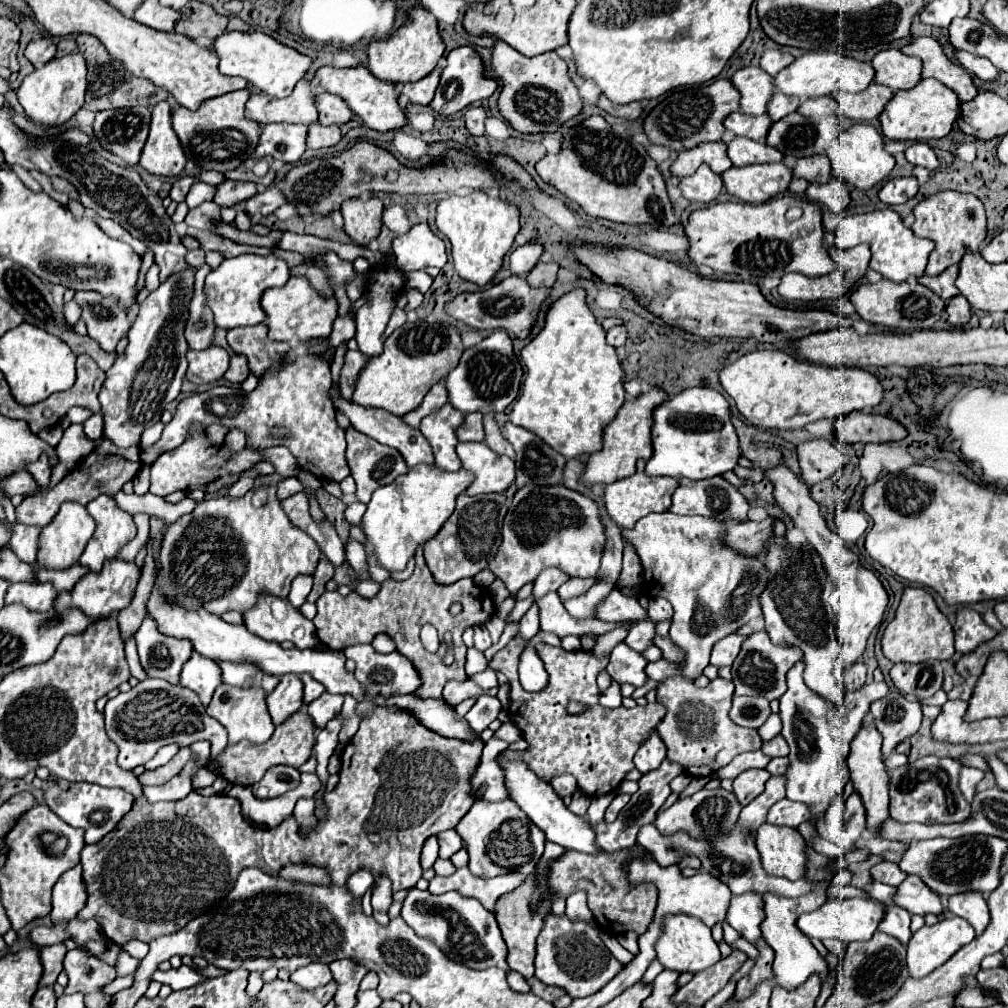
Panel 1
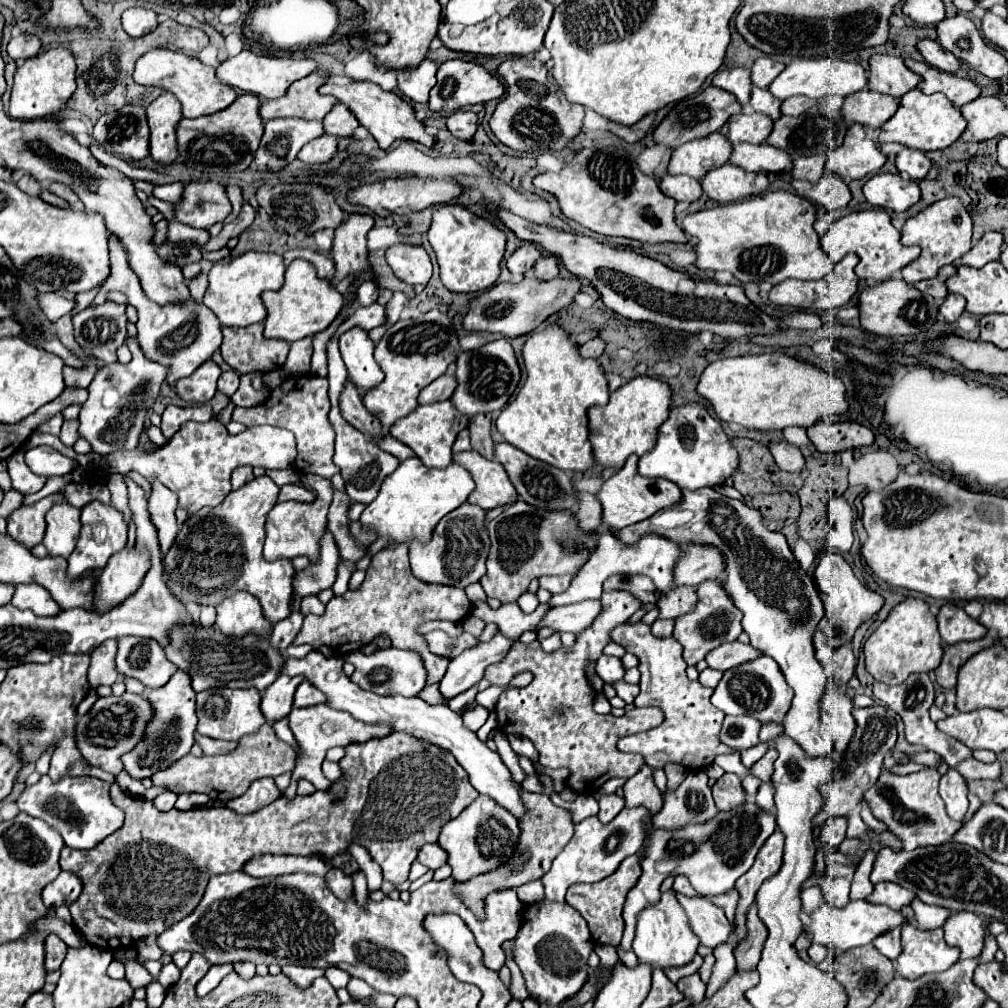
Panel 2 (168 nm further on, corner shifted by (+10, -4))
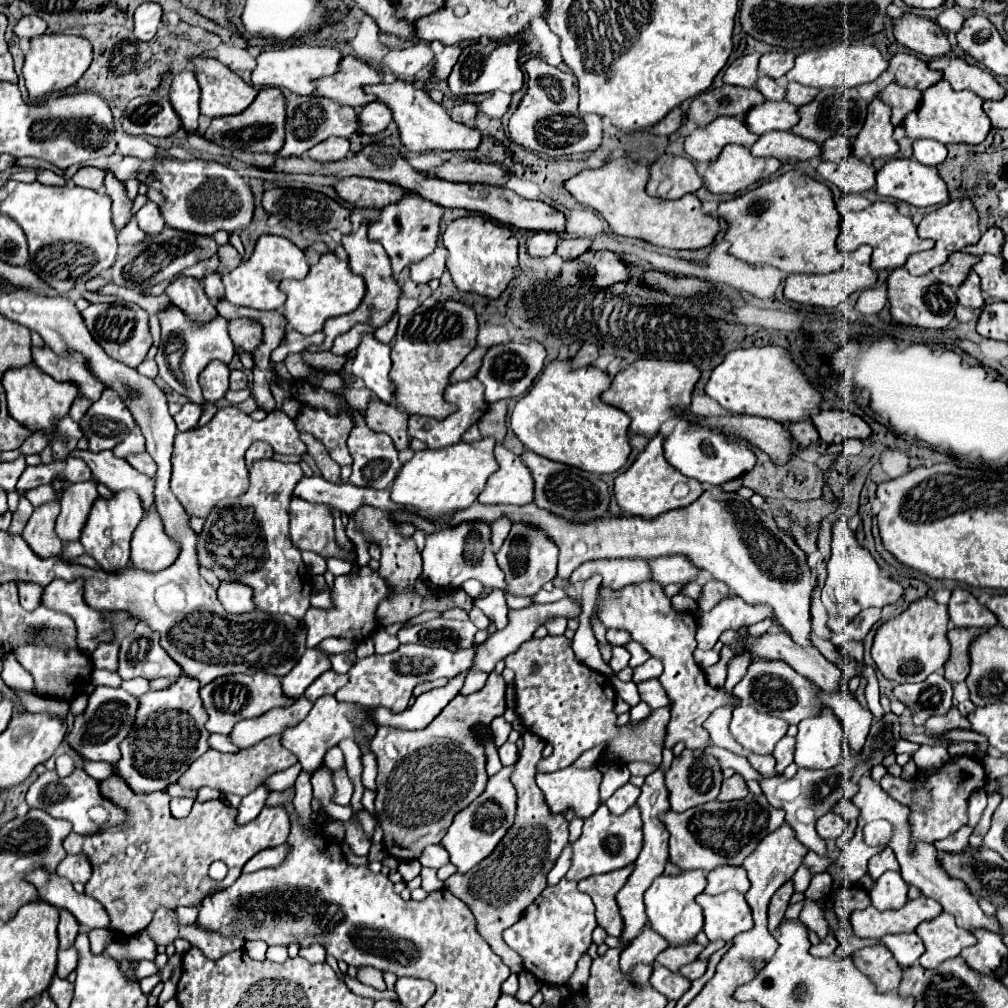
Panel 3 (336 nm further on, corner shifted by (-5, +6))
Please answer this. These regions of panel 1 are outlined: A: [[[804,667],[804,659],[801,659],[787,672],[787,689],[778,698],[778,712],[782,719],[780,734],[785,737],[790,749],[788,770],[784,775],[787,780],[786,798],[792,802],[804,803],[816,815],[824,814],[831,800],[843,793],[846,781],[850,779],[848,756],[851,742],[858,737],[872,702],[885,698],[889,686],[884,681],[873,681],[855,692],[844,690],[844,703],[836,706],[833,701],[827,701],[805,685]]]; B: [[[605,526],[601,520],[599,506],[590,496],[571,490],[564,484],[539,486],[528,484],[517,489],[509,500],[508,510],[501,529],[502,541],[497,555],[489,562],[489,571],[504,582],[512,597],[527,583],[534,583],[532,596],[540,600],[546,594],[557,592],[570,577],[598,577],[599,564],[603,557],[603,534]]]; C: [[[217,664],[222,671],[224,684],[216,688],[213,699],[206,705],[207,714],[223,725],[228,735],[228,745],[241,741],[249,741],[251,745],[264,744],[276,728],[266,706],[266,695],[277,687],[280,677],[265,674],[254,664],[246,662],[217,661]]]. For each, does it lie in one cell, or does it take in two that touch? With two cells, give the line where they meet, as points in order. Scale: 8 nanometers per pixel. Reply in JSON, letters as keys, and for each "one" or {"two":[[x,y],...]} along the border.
{"A":"one","B":{"two":[[569,577],[559,567],[551,566],[546,567],[533,580],[534,582]]},"C":{"two":[[224,683],[241,688],[258,686],[266,694]]}}

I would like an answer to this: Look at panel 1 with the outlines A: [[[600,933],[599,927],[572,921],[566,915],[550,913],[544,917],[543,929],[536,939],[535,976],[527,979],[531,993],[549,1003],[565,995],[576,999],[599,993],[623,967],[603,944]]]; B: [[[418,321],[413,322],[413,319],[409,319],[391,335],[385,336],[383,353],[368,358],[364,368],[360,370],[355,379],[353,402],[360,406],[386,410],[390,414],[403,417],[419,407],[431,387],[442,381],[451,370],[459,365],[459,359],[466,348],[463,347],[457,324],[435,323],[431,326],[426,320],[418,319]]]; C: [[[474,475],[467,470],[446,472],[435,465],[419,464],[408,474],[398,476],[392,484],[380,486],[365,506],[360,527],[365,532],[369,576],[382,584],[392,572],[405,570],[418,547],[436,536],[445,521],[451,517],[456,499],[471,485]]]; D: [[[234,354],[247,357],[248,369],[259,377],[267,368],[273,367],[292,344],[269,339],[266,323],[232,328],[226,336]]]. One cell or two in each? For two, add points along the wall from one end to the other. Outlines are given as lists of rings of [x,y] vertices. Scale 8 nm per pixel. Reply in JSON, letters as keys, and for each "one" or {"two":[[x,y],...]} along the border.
{"A":{"two":[[534,978],[537,977],[545,984],[558,985],[568,994]]},"B":"one","C":{"two":[[369,552],[378,563],[390,573]]},"D":"one"}

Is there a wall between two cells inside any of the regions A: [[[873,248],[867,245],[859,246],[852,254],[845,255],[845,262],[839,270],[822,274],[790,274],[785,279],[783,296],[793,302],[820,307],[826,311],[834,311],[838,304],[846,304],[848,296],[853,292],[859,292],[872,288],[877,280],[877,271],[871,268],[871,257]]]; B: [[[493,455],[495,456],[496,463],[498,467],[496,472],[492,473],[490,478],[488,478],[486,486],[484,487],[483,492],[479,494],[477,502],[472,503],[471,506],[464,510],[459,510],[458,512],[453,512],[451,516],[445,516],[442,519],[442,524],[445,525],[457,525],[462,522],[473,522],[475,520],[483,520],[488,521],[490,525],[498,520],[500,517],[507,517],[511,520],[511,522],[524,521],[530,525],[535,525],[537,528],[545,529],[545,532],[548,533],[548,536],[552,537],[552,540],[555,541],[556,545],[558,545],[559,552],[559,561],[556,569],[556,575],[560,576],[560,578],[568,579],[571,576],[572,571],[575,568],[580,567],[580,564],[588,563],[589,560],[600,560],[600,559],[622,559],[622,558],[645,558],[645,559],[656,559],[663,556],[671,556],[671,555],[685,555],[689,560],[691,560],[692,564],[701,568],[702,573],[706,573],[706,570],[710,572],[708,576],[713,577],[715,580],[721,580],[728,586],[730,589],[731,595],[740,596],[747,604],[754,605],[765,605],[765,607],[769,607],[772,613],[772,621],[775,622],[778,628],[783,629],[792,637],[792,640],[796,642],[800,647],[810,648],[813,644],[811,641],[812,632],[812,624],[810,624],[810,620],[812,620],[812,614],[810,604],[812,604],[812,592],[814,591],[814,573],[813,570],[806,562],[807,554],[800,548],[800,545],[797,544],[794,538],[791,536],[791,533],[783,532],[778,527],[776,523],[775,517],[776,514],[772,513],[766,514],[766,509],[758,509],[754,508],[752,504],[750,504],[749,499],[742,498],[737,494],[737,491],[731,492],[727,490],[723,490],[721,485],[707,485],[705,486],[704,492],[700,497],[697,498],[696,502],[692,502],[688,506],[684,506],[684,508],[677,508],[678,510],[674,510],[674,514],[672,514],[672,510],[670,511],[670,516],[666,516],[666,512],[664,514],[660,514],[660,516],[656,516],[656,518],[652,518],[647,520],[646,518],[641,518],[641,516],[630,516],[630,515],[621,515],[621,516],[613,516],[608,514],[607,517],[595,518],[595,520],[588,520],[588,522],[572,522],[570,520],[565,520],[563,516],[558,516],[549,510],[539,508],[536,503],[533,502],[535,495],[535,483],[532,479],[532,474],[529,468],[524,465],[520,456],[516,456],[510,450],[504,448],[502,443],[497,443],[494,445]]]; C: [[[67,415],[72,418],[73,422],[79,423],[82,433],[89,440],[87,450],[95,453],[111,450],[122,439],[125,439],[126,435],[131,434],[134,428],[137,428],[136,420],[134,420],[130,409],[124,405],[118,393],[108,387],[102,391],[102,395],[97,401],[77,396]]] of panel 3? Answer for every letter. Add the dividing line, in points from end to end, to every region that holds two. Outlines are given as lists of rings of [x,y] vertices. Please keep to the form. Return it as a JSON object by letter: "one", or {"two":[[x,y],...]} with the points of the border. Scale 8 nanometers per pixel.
{"A":"one","B":{"two":[[477,500],[479,503],[484,504],[516,505],[524,505],[532,501]]},"C":{"two":[[93,401],[85,412],[79,422]]}}

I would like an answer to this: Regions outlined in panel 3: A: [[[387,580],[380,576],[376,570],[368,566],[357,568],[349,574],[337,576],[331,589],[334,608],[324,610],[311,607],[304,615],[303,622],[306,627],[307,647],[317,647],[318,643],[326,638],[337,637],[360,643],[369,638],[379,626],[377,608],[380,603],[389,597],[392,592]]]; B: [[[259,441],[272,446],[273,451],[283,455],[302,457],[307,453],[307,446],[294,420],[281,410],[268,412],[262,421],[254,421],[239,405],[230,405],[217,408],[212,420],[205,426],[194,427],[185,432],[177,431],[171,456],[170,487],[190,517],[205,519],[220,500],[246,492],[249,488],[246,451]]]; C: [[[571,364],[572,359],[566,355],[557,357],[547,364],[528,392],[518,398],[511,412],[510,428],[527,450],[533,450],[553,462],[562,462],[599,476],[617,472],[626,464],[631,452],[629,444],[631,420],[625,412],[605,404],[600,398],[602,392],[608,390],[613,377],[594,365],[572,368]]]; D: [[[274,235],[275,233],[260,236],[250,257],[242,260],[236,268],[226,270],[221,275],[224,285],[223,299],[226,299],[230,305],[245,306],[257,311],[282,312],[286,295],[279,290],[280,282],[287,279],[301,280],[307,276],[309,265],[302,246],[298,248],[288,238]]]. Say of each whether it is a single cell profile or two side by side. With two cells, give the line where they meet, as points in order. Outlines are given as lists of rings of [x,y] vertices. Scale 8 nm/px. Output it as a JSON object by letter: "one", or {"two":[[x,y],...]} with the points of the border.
{"A":"one","B":"one","C":"one","D":"one"}

